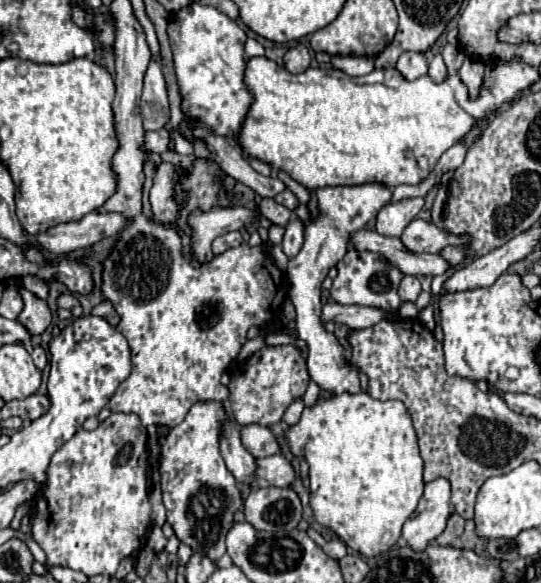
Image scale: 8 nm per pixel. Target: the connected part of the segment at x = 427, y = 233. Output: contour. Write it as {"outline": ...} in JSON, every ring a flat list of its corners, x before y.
{"outline":[[414,219,402,233,402,243,412,253,438,253,450,243,466,243,466,237,454,237,444,231,442,225,432,225]]}

